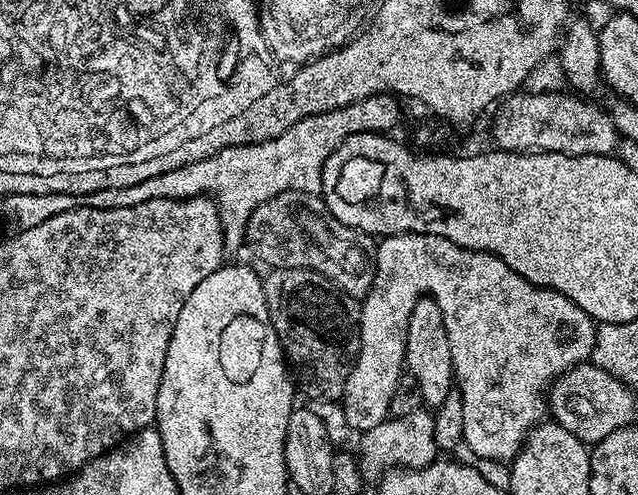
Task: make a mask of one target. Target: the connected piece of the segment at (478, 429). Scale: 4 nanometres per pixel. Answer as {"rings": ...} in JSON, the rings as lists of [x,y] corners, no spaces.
{"rings":[[[386,235],[378,243],[381,244],[378,247],[376,244],[375,247],[375,286],[364,300],[361,309],[362,340],[373,347],[379,345],[381,339],[384,343],[391,342],[394,333],[397,332],[397,327],[389,327],[389,318],[392,317],[393,323],[397,323],[397,319],[408,320],[417,300],[431,296],[436,300],[445,317],[449,340],[451,341],[455,383],[458,388],[461,386],[461,431],[465,434],[466,443],[475,454],[483,459],[515,460],[517,455],[523,450],[525,440],[529,438],[530,431],[546,418],[546,388],[552,384],[554,379],[559,378],[563,372],[570,371],[572,367],[580,363],[587,363],[592,360],[593,346],[597,340],[598,324],[587,312],[579,309],[579,305],[572,303],[566,295],[560,295],[558,291],[553,290],[551,287],[540,287],[532,283],[527,277],[515,273],[515,269],[511,269],[511,265],[504,263],[498,255],[488,255],[486,251],[472,251],[466,247],[455,245],[446,239],[441,239],[437,235]]]}

